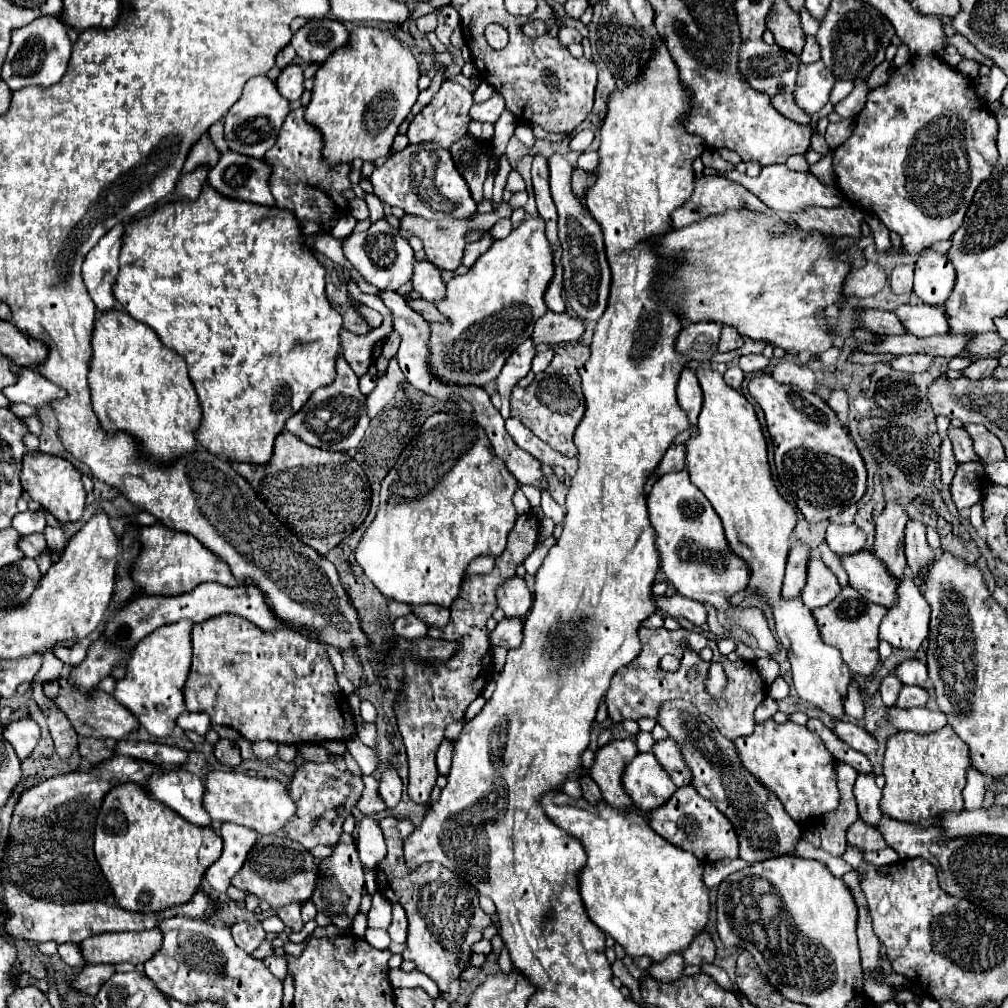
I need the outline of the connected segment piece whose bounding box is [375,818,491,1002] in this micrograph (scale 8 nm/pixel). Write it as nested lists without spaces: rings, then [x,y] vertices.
[[[383,818],[379,822],[385,842],[387,856],[375,868],[379,892],[391,902],[399,902],[409,918],[409,936],[407,950],[403,952],[405,960],[413,960],[417,970],[433,978],[439,986],[439,992],[449,1002],[457,1000],[461,990],[459,974],[467,968],[471,958],[471,946],[481,940],[483,928],[491,924],[491,918],[481,910],[477,890],[453,870],[445,868],[439,862],[421,864],[415,870],[409,870],[403,856],[403,840],[415,830],[411,820]]]

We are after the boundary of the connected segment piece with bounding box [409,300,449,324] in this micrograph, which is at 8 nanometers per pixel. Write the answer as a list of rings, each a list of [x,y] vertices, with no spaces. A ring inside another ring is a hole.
[[[411,300],[409,306],[411,306],[415,312],[419,312],[427,322],[439,322],[439,324],[447,324],[447,322],[449,322],[449,320],[447,320],[443,314],[439,314],[439,310],[437,310],[435,306],[431,306],[429,302]]]

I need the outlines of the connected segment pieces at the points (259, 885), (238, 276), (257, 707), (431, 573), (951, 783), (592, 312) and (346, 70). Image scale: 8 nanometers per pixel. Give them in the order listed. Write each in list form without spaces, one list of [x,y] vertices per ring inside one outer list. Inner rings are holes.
[[[283,834],[259,836],[255,848],[251,848],[251,854],[247,856],[247,862],[243,864],[243,870],[233,878],[233,886],[239,890],[249,890],[257,898],[265,898],[271,908],[283,908],[293,902],[303,904],[313,896],[315,882],[317,862],[313,854]]]
[[[211,184],[203,186],[197,200],[167,200],[159,204],[149,216],[131,220],[123,232],[121,246],[121,264],[119,274],[113,284],[113,296],[117,302],[137,320],[147,324],[163,346],[181,354],[189,368],[189,378],[197,390],[203,408],[201,428],[197,430],[197,442],[207,448],[211,454],[223,454],[231,462],[249,462],[249,464],[267,464],[273,454],[275,436],[281,434],[283,422],[307,402],[307,398],[321,386],[329,386],[335,378],[335,360],[339,354],[339,330],[341,330],[341,314],[329,304],[325,296],[325,268],[313,256],[311,248],[305,242],[305,234],[301,230],[301,222],[295,218],[291,210],[283,210],[277,206],[259,206],[251,202],[231,200],[219,194]]]
[[[215,616],[215,618],[201,622],[201,624],[195,624],[195,628],[193,628],[193,666],[191,666],[191,674],[187,678],[187,686],[185,686],[185,704],[187,704],[189,712],[203,712],[211,718],[211,722],[235,728],[249,742],[271,740],[271,742],[277,742],[277,744],[281,744],[281,742],[283,744],[297,744],[297,742],[321,744],[323,740],[343,740],[343,742],[347,742],[355,734],[351,708],[347,704],[345,694],[337,686],[335,670],[333,670],[331,662],[327,660],[325,646],[321,642],[315,642],[315,640],[307,638],[305,634],[293,632],[293,630],[273,630],[273,632],[259,630],[255,624],[251,624],[249,620],[245,620],[241,616]]]
[[[433,414],[381,482],[381,504],[357,544],[357,564],[379,592],[391,600],[449,608],[459,596],[469,562],[477,556],[499,556],[505,550],[507,534],[517,520],[513,506],[515,490],[515,476],[511,476],[507,466],[503,466],[503,460],[495,456],[479,424],[463,422],[453,414]]]
[[[951,726],[933,734],[899,732],[891,736],[883,760],[887,782],[881,798],[881,812],[921,828],[929,828],[931,822],[935,824],[945,812],[961,812],[961,792],[965,788],[965,772],[969,764],[967,746],[963,746],[963,740],[951,730]]]
[[[555,154],[549,158],[549,170],[551,170],[551,194],[559,212],[559,242],[563,250],[561,254],[563,294],[567,304],[581,320],[597,322],[607,308],[609,286],[611,286],[611,272],[605,258],[601,226],[591,216],[585,202],[573,194],[573,188],[571,188],[573,166],[563,156]]]
[[[357,26],[345,46],[335,50],[313,76],[313,98],[305,120],[323,132],[323,156],[335,166],[343,162],[387,156],[399,124],[417,102],[419,62],[391,30]]]

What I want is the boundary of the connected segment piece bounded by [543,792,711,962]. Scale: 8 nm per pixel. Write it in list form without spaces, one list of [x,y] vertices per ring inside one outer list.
[[[555,792],[555,794],[547,794],[543,796],[543,808],[547,812],[547,816],[561,828],[565,828],[569,834],[573,834],[577,840],[581,840],[581,844],[585,846],[587,850],[587,864],[585,864],[585,870],[581,870],[579,874],[579,890],[581,890],[581,898],[585,902],[585,910],[591,918],[591,922],[595,922],[599,928],[605,930],[605,934],[613,936],[615,942],[629,954],[629,956],[649,956],[653,962],[661,962],[665,960],[669,954],[675,954],[675,952],[683,952],[695,938],[695,934],[703,932],[707,922],[709,922],[709,910],[711,910],[711,904],[709,904],[709,888],[703,884],[703,862],[699,858],[695,858],[691,852],[685,852],[677,846],[673,846],[671,842],[667,842],[665,838],[661,838],[647,822],[643,816],[639,814],[619,814],[619,810],[615,810],[613,806],[607,806],[605,802],[593,806],[589,804],[585,798],[579,798],[579,800],[573,800],[569,798],[567,794],[563,792]]]

